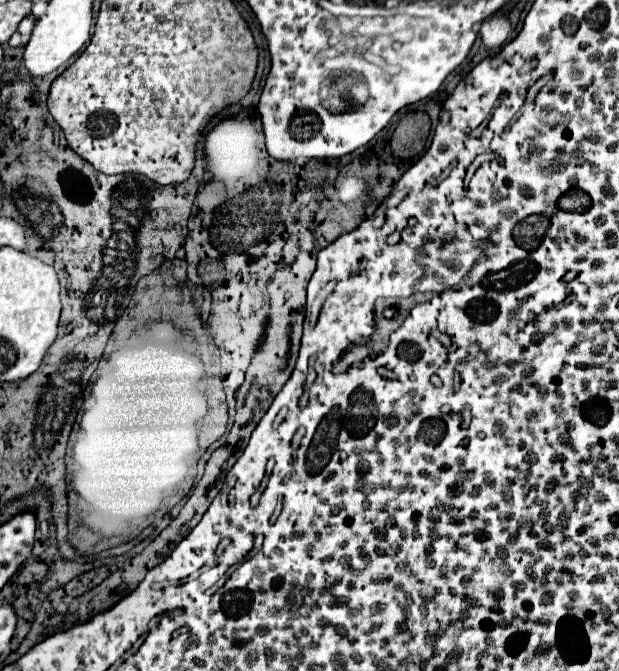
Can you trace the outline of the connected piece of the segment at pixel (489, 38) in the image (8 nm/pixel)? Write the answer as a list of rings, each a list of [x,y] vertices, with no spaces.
[[[489,18],[481,26],[481,40],[487,50],[499,50],[511,32],[507,18]]]

